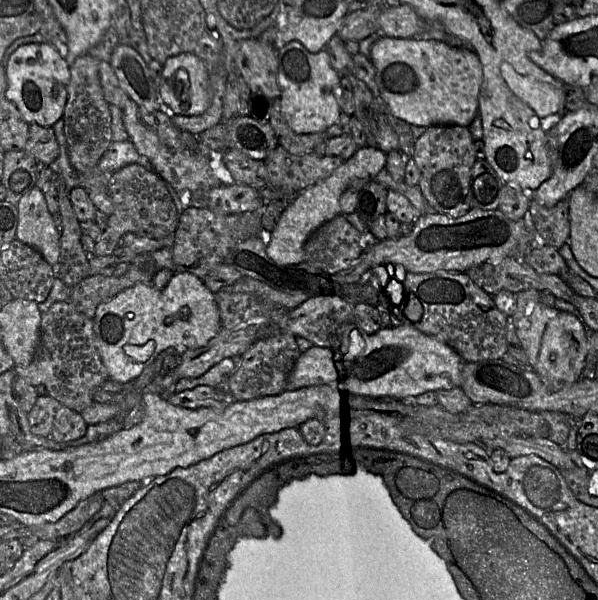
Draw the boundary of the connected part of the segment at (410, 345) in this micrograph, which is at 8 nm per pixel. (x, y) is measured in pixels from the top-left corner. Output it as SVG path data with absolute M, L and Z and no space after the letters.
M356 322L345 330L341 347L334 353L334 362L339 372L339 379L335 385L339 394L404 402L411 402L425 392L437 392L460 387L461 371L465 364L461 356L452 347L421 332L414 324L380 328L377 333L370 335Z

